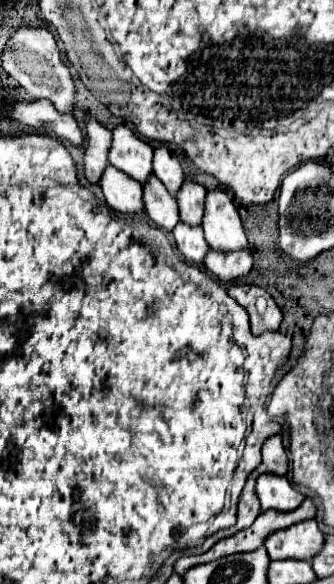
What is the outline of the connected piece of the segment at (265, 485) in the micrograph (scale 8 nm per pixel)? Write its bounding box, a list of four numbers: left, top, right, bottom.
[255,475,305,511]

